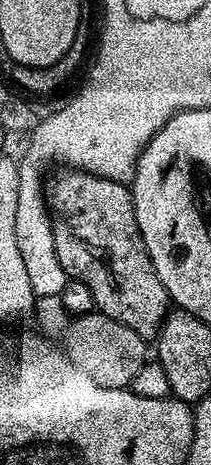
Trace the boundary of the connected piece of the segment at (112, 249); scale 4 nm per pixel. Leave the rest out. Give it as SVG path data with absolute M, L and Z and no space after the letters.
M69 168L64 172L66 174L54 184L53 191L50 189L47 194L55 256L59 256L62 271L69 278L79 280L87 284L87 288L91 288L93 305L100 313L119 319L123 324L127 324L127 328L139 332L143 339L156 339L165 315L170 313L171 303L167 288L163 288L163 280L159 280L143 244L143 236L135 220L132 189L124 182L107 180L103 176L88 174L85 170Z

